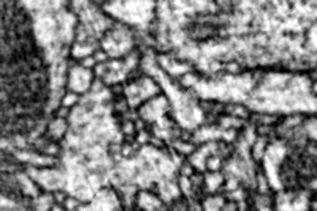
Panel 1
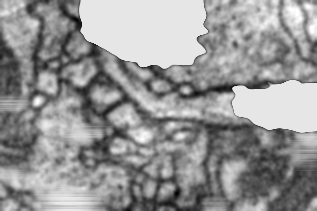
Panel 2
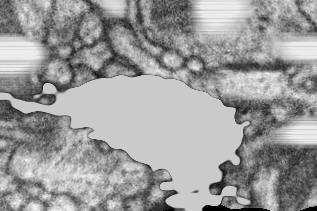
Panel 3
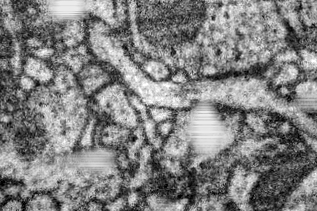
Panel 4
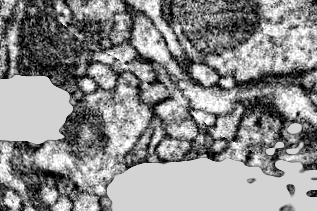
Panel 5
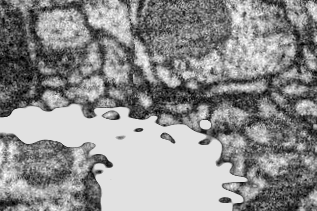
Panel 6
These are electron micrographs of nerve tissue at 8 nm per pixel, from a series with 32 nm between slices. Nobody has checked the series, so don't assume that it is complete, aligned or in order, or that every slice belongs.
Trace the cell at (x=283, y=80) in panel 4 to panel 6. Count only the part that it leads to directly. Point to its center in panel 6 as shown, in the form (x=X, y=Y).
(x=292, y=90)

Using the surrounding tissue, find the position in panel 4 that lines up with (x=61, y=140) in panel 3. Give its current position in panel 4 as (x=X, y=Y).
(x=39, y=145)

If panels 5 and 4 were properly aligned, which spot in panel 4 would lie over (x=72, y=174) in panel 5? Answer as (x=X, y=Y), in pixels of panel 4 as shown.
(x=20, y=177)

